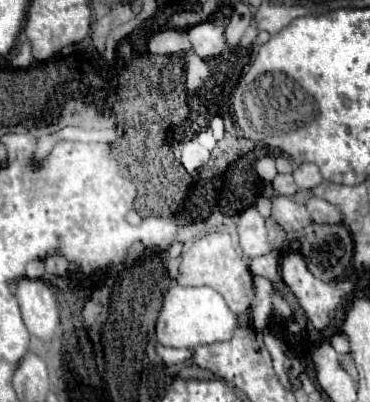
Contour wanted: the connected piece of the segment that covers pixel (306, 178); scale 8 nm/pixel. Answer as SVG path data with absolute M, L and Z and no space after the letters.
M302 164L302 166L296 166L294 180L300 186L300 190L310 190L310 188L322 184L322 174L316 164Z

